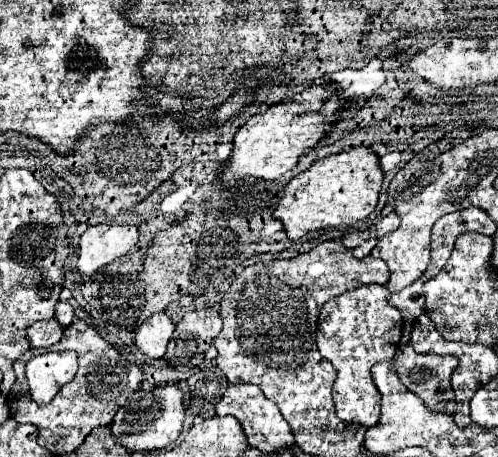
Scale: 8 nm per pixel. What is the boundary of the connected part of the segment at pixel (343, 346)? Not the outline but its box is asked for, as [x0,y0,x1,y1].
[318,285,402,427]

